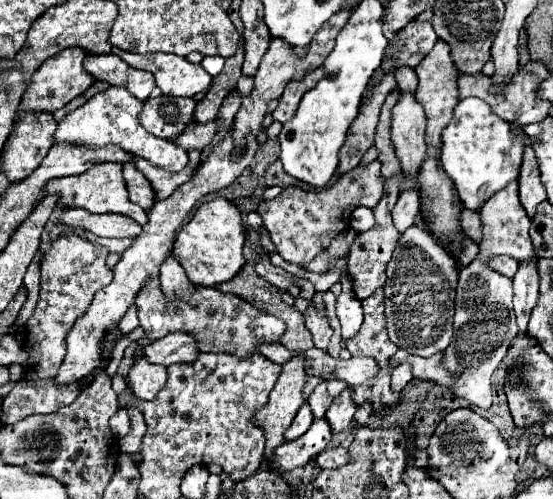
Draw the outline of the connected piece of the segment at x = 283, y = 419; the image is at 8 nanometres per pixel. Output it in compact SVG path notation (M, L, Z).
M296 355L290 359L290 363L282 365L282 375L270 393L268 405L262 407L254 415L254 423L264 429L266 435L266 457L270 459L274 449L284 443L284 431L290 427L298 407L304 403L302 399L302 387L306 381L304 373L304 359L302 355Z

